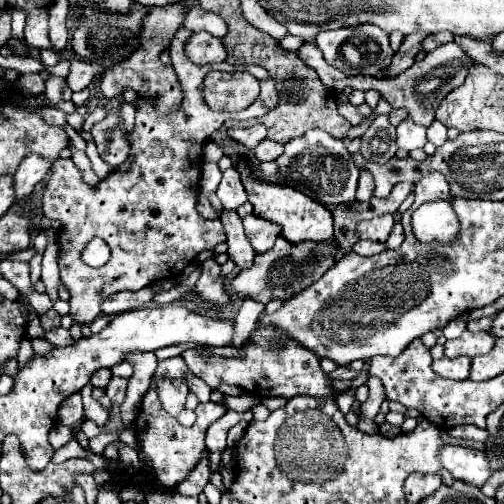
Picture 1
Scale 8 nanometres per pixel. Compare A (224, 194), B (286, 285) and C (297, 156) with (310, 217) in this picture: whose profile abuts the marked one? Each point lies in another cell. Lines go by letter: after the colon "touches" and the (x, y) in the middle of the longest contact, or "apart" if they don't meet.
A: touches (242, 183)
B: touches (305, 241)
C: touches (306, 195)

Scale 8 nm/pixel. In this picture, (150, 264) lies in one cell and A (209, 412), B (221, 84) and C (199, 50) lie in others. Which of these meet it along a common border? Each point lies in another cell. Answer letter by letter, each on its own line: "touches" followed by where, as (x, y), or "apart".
A: apart
B: touches (229, 71)
C: touches (191, 61)

